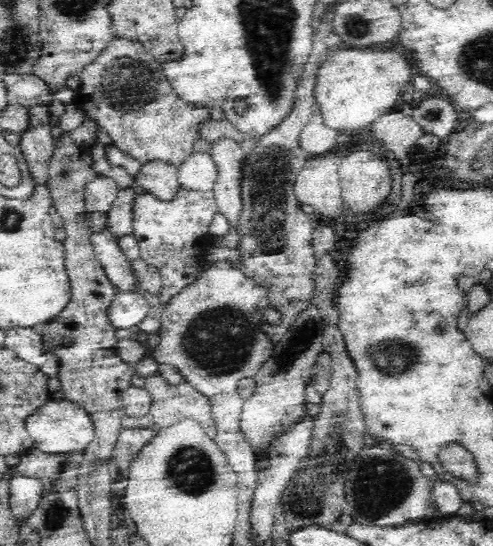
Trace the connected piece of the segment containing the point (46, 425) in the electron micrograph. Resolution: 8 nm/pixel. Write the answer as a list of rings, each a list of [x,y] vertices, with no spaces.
[[[48,400],[45,404],[38,405],[24,420],[24,427],[31,437],[33,447],[41,452],[50,454],[70,454],[83,450],[88,442],[94,438],[94,427],[88,417],[88,412],[78,403],[70,400]]]

